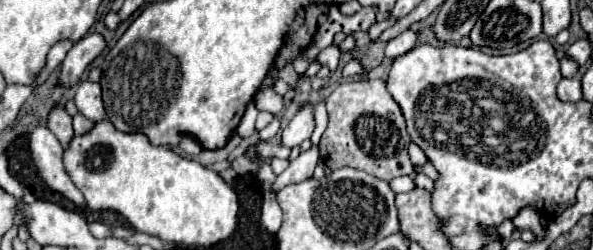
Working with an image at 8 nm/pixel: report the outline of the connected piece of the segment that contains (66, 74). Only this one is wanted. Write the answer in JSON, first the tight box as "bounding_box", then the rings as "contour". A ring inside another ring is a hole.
{"bounding_box":[57,33,105,87],"contour":[[[91,33],[87,37],[83,37],[81,41],[77,41],[71,51],[67,53],[65,61],[61,63],[61,75],[57,79],[57,83],[61,87],[71,87],[77,85],[81,81],[81,75],[85,73],[85,69],[89,67],[89,63],[105,49],[105,39],[97,33]]]}

